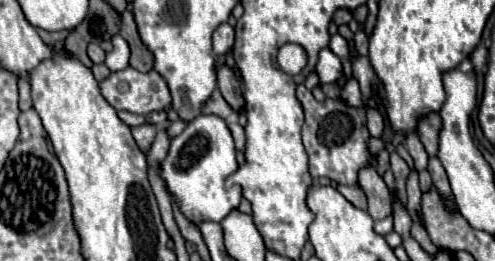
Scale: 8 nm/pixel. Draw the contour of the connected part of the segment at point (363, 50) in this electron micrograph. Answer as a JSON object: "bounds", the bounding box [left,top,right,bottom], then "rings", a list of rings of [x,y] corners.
{"bounds":[354,28,368,56],"rings":[[[358,28],[358,32],[354,34],[354,44],[360,56],[368,56],[368,36],[364,32],[364,28]]]}

